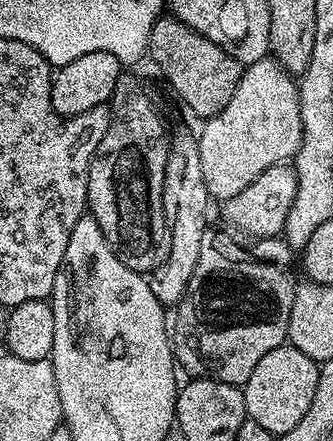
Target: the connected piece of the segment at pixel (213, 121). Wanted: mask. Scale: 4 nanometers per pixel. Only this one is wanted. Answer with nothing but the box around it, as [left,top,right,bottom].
[197,58,301,202]

